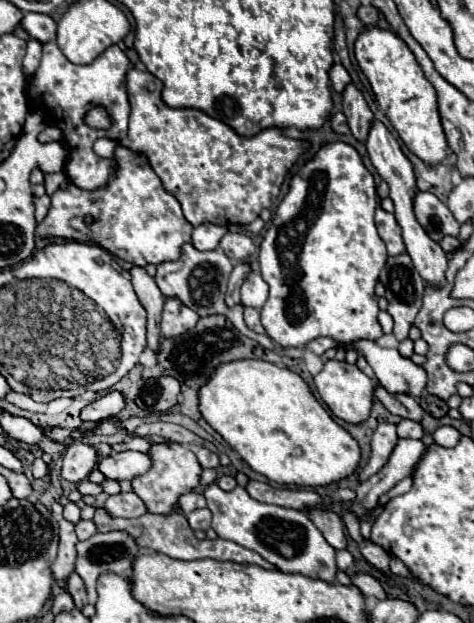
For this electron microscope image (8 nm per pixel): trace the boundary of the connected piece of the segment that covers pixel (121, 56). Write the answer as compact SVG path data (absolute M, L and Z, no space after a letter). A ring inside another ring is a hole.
M46 42L42 48L40 68L34 72L28 84L28 98L34 100L40 108L46 108L46 120L58 126L64 132L64 146L68 146L68 162L64 166L66 176L82 190L96 190L104 186L108 176L114 172L114 162L110 158L100 158L94 154L92 144L96 138L126 138L128 134L128 118L130 118L130 102L126 94L126 74L130 68L130 58L114 44L104 50L92 64L76 66L72 64L56 42ZM92 104L102 104L108 108L114 118L114 126L110 130L92 130L82 120L86 110Z

